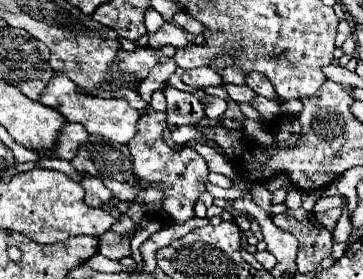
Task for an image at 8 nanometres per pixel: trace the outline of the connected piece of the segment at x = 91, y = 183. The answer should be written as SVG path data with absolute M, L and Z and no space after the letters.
M85 177L85 181L81 181L83 189L85 189L85 203L89 207L101 207L105 203L111 203L111 191L103 185L101 179L97 177Z

